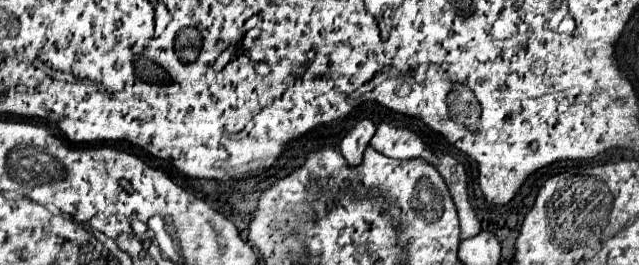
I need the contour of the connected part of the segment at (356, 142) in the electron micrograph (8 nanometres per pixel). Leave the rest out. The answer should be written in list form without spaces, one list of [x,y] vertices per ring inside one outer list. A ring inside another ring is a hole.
[[[364,117],[356,121],[354,127],[344,135],[344,139],[340,141],[340,151],[350,165],[358,165],[362,161],[362,153],[370,143],[374,131],[376,131],[376,125],[372,123],[372,119]]]

